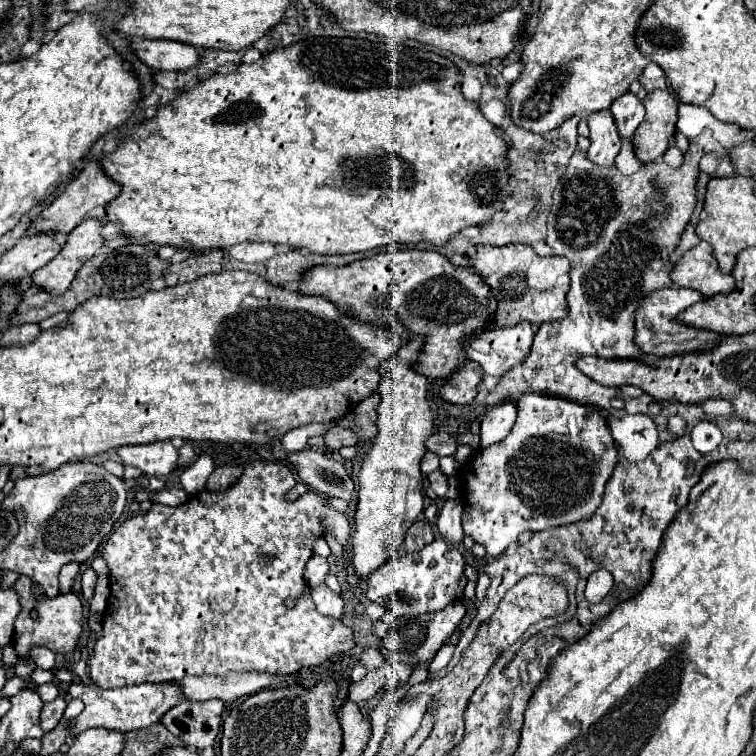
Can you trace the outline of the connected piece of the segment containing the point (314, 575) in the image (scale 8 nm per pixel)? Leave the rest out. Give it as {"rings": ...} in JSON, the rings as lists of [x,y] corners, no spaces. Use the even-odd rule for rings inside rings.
{"rings":[[[314,555],[312,559],[308,559],[306,563],[306,569],[304,569],[304,581],[308,587],[316,587],[316,585],[322,585],[326,575],[330,573],[330,563],[324,559],[324,557],[318,557]]]}

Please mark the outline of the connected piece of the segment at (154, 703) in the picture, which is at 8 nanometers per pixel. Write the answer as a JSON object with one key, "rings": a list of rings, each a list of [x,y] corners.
{"rings":[[[164,681],[156,685],[136,685],[136,687],[120,687],[120,689],[100,689],[100,687],[88,687],[84,683],[72,683],[70,695],[84,701],[84,711],[74,719],[72,733],[82,733],[90,727],[106,727],[116,731],[134,731],[142,727],[150,727],[158,723],[168,709],[176,707],[182,701],[188,701],[188,697],[180,697],[180,689],[176,689],[174,681]]]}

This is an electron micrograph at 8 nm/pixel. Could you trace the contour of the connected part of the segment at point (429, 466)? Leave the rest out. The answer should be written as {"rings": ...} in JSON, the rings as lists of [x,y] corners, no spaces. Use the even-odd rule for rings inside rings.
{"rings":[[[428,451],[426,455],[424,455],[424,459],[422,459],[422,475],[428,475],[428,473],[432,473],[432,471],[436,471],[440,467],[440,457],[436,455],[436,453],[432,453],[432,451]]]}

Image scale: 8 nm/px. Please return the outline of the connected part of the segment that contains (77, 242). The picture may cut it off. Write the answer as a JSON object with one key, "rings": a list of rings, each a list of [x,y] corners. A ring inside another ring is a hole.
{"rings":[[[84,219],[68,235],[64,249],[48,265],[32,273],[32,283],[54,295],[64,293],[72,283],[72,277],[76,277],[76,269],[104,247],[102,229],[104,223],[100,219]]]}

